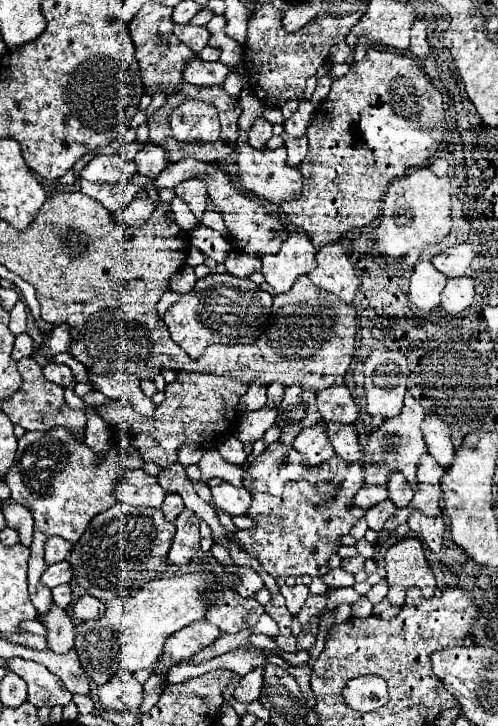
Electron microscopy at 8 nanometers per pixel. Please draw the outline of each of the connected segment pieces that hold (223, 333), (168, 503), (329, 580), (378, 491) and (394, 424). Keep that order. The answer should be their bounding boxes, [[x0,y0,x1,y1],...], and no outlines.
[[164,272,272,358],[162,494,186,522],[322,568,354,588],[354,486,388,510],[382,394,426,434]]

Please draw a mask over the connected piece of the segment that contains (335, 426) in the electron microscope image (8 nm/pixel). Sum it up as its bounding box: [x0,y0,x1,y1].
[326,422,360,462]

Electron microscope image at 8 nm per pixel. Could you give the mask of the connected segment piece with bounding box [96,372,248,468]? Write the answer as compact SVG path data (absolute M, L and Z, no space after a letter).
M178 372L178 380L166 384L166 400L156 408L152 416L140 416L126 402L112 402L108 406L96 408L100 416L108 422L116 440L118 432L126 432L130 442L140 450L144 462L154 462L160 468L176 462L176 450L182 442L204 444L204 440L224 436L226 430L232 430L238 420L238 398L248 388L238 380L214 376L214 374L198 374L198 372Z

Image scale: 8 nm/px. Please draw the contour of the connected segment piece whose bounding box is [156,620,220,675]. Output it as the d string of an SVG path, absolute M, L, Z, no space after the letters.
M198 620L192 622L190 626L184 626L182 630L166 638L164 654L158 662L156 672L166 675L171 665L190 660L196 652L210 646L218 636L220 630L208 620Z

